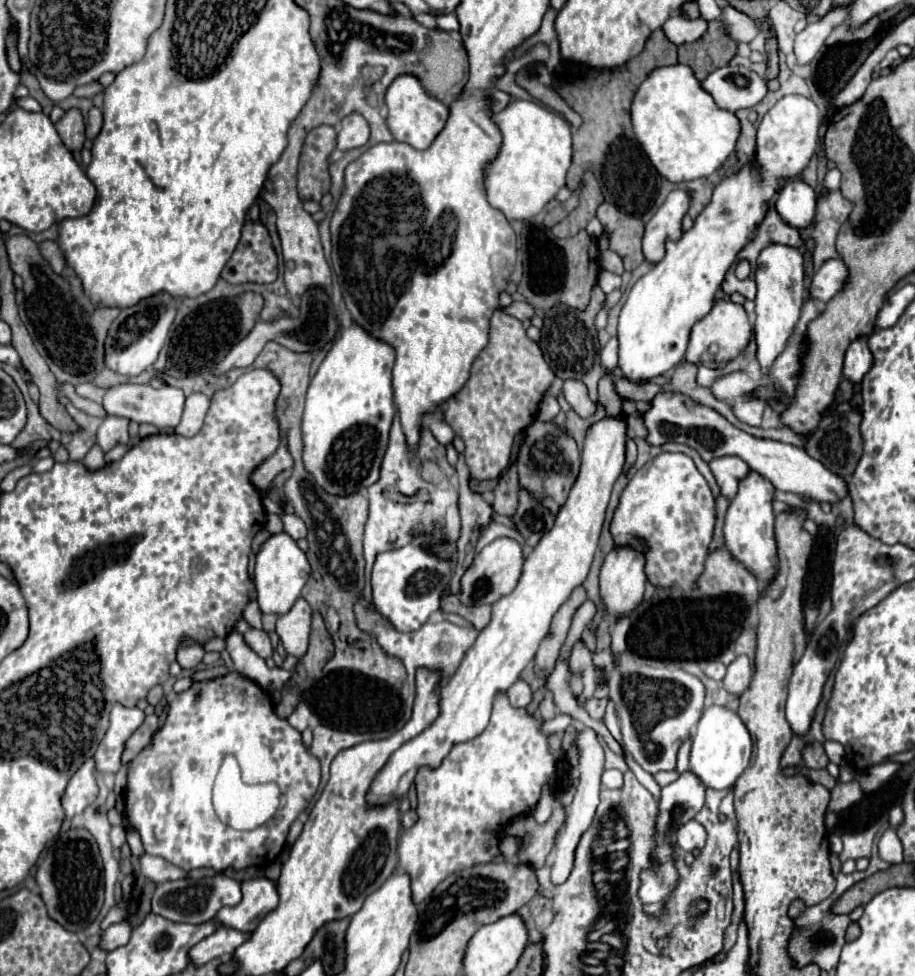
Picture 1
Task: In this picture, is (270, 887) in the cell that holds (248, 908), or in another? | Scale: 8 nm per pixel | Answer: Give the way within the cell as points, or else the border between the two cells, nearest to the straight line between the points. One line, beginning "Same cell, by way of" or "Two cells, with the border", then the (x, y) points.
Same cell, by way of (254, 909)

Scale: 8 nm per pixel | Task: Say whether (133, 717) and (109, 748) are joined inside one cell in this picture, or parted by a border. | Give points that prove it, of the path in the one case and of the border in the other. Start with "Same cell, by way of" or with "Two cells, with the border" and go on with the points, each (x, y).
Same cell, by way of (123, 730)

